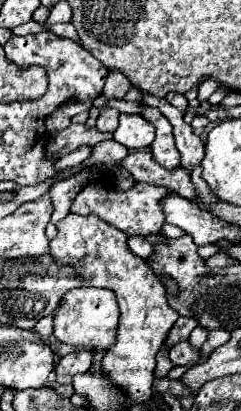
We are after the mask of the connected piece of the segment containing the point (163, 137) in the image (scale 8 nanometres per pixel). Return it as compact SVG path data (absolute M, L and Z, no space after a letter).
M140 105L140 115L144 119L148 119L154 127L156 127L156 139L152 141L150 145L150 153L152 153L152 159L162 165L164 169L176 169L180 167L180 153L174 145L174 135L172 135L172 125L168 125L168 119L156 109L156 107L150 107L150 105Z

